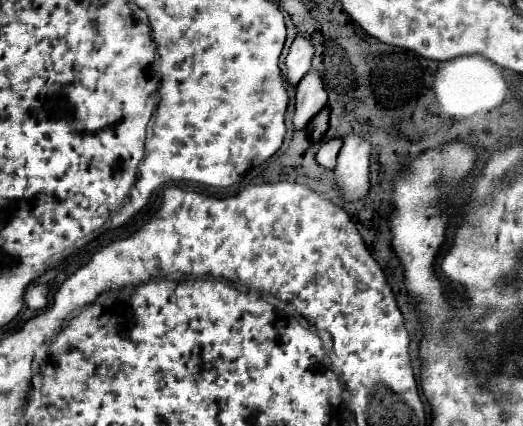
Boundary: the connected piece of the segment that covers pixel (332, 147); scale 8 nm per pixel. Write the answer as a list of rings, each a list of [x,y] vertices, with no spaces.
[[[330,139],[330,141],[322,143],[320,149],[318,149],[318,153],[316,153],[318,165],[324,167],[324,169],[334,169],[340,147],[342,147],[342,139]]]

